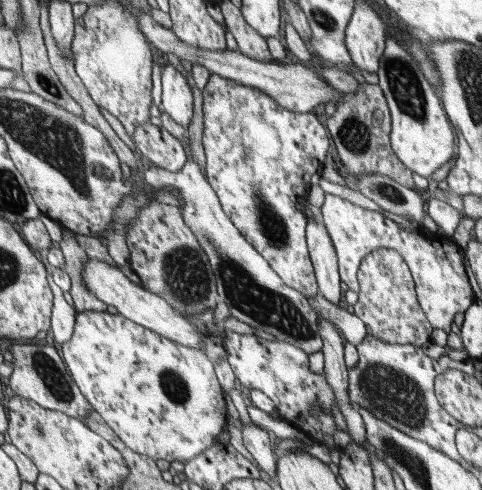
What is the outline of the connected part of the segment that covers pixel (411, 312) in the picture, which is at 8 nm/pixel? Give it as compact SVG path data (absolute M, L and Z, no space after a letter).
M387 248L372 251L361 263L358 279L359 301L353 306L354 313L365 322L368 334L372 338L388 344L411 344L416 347L421 347L430 341L429 335L433 328L416 300L415 282L412 280L411 270L401 256Z

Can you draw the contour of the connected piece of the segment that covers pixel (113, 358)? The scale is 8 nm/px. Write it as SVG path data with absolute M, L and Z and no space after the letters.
M89 310L88 312L77 314L73 338L62 346L61 351L64 362L69 368L69 373L72 374L77 386L85 393L94 410L100 412L100 415L108 422L108 425L127 447L139 454L152 456L154 459L165 459L169 463L177 460L177 462L185 464L185 462L197 458L201 453L205 453L207 449L212 448L219 441L221 433L226 429L227 402L225 402L225 396L223 396L223 388L219 384L214 362L203 350L193 349L188 345L179 344L176 341L165 338L165 336L160 336L159 333L141 327L141 324L136 324L114 310L104 312Z

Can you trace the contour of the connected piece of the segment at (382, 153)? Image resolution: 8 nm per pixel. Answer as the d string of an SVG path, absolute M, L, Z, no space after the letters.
M361 83L355 93L346 94L339 101L334 114L327 118L326 126L329 127L336 151L349 174L355 177L362 174L378 174L405 188L415 187L411 179L412 172L392 151L389 142L391 113L378 84Z

